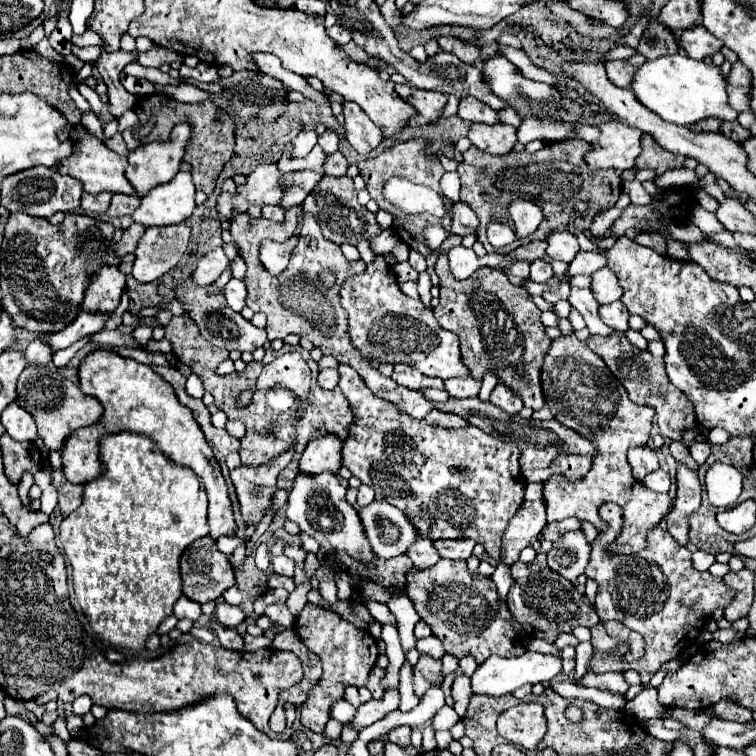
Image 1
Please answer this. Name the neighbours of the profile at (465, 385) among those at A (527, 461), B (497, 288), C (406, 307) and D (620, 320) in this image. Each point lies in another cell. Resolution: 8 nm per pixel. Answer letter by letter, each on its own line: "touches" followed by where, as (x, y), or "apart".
A: touches (464, 397)
B: touches (474, 378)
C: touches (456, 376)
D: apart

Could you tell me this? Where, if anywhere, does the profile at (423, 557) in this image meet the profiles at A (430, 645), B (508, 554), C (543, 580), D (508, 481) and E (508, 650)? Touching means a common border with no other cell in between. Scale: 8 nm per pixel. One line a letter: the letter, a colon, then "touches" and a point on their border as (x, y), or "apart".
A: apart
B: apart
C: apart
D: touches (427, 538)
E: touches (427, 567)

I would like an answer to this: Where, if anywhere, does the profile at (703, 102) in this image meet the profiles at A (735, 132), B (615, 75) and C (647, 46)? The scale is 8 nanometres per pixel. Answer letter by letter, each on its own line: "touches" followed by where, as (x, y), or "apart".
A: touches (729, 121)
B: touches (632, 78)
C: touches (663, 55)

